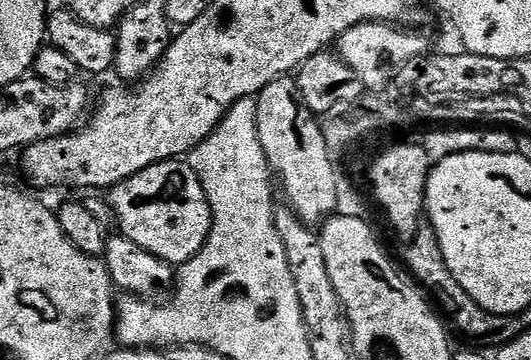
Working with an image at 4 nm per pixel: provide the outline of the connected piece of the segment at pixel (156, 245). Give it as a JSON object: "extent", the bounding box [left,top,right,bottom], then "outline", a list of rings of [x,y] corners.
{"extent":[107,160,213,268],"outline":[[[185,160],[156,162],[143,168],[143,172],[135,172],[135,176],[109,187],[107,201],[115,222],[117,218],[116,229],[127,240],[134,241],[152,256],[169,262],[174,268],[179,268],[184,262],[191,260],[191,256],[201,251],[213,227],[213,208],[203,192],[203,184],[199,184],[199,176],[195,176]]]}

